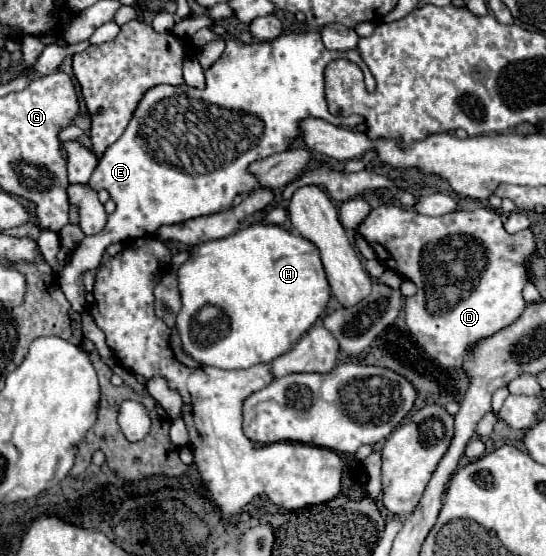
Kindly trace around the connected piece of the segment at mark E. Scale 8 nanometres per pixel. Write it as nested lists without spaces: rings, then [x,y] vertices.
[[[309,31],[309,33],[283,33],[283,35],[279,35],[277,39],[265,41],[265,43],[243,43],[243,41],[237,41],[237,39],[225,39],[225,43],[227,43],[227,47],[225,47],[223,55],[205,71],[205,89],[193,89],[193,87],[189,87],[189,85],[185,85],[185,83],[183,83],[183,85],[177,85],[177,87],[173,87],[173,85],[155,85],[153,89],[147,89],[145,97],[139,101],[139,105],[137,105],[137,109],[135,109],[135,113],[133,113],[133,117],[131,117],[131,121],[129,121],[125,133],[123,133],[111,147],[107,147],[105,155],[99,159],[99,165],[97,165],[97,169],[93,171],[93,177],[91,177],[89,185],[91,185],[93,189],[107,189],[109,195],[111,195],[111,199],[117,203],[117,209],[115,209],[115,213],[109,215],[107,225],[105,225],[105,229],[103,229],[101,233],[91,235],[91,237],[85,237],[85,239],[79,243],[79,247],[73,251],[71,263],[69,263],[69,265],[63,269],[63,273],[59,275],[61,291],[65,293],[67,301],[71,303],[71,307],[73,307],[77,313],[83,313],[83,309],[85,309],[83,271],[95,269],[95,267],[99,265],[99,261],[101,261],[103,251],[105,251],[111,243],[125,241],[125,239],[133,239],[133,237],[143,237],[143,235],[153,235],[161,225],[183,223],[183,221],[189,221],[189,219],[195,219],[195,217],[201,217],[201,215],[211,215],[211,213],[227,211],[227,209],[231,207],[235,195],[247,193],[247,191],[251,191],[251,189],[257,187],[255,177],[253,177],[251,173],[247,173],[247,165],[249,165],[251,161],[265,159],[265,157],[269,157],[269,155],[273,155],[273,153],[287,151],[287,149],[289,149],[287,143],[293,141],[293,139],[299,135],[299,131],[295,129],[295,125],[297,125],[301,119],[305,119],[305,117],[321,117],[321,119],[325,119],[325,121],[329,121],[329,123],[333,123],[333,125],[339,125],[339,127],[355,127],[357,123],[363,123],[363,117],[361,117],[361,115],[349,115],[349,117],[335,117],[335,115],[331,115],[329,109],[327,109],[325,93],[323,93],[323,71],[325,71],[327,63],[333,61],[333,59],[337,59],[337,57],[345,57],[345,59],[357,63],[357,65],[361,67],[361,71],[365,73],[365,87],[367,87],[367,91],[369,91],[369,93],[375,91],[375,79],[373,79],[369,67],[365,65],[363,57],[359,55],[357,49],[349,49],[349,51],[329,51],[329,49],[325,49],[325,45],[323,45],[323,41],[321,41],[319,31]]]

